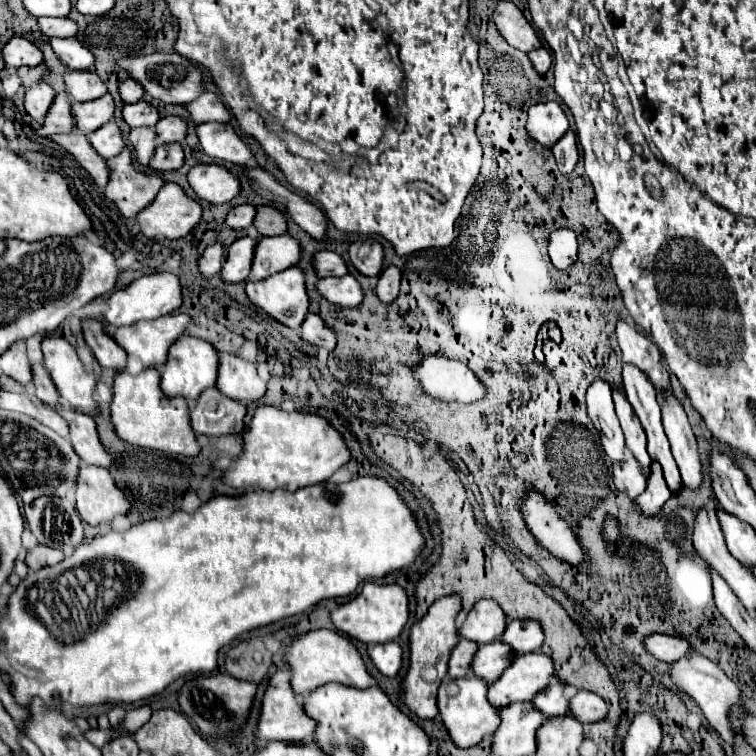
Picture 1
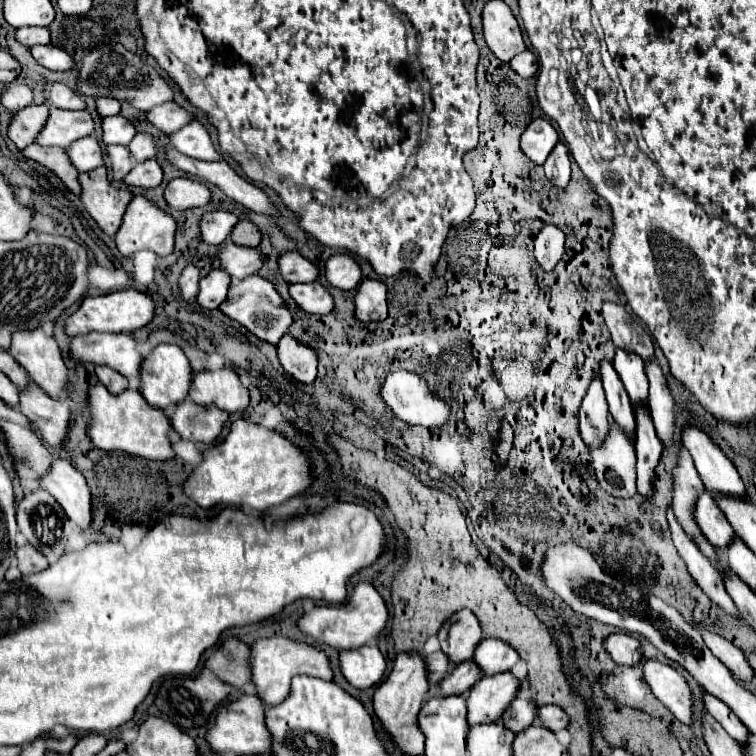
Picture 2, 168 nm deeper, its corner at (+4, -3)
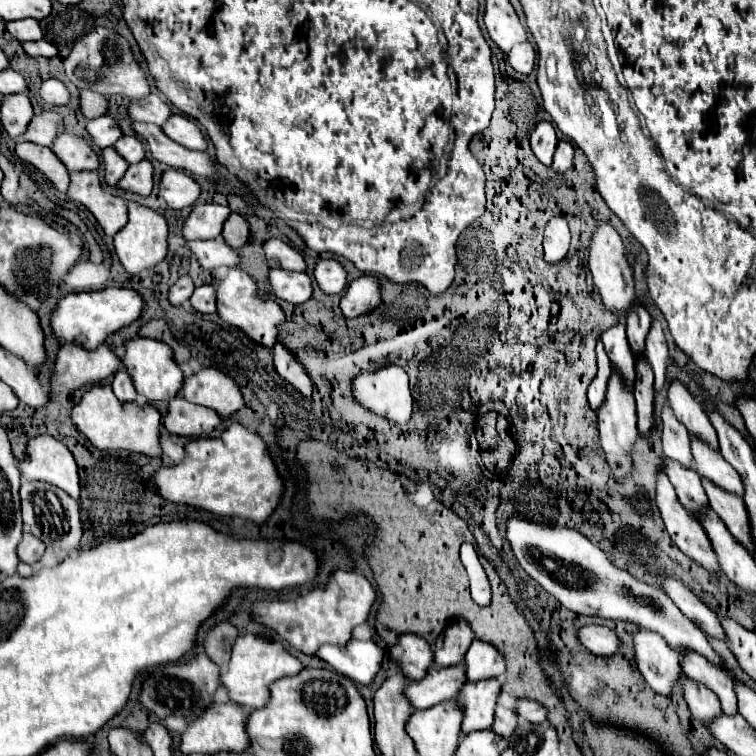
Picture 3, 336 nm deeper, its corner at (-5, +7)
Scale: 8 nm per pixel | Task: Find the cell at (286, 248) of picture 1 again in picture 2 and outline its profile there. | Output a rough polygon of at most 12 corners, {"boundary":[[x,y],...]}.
{"boundary":[[222,244],[218,268],[242,280],[262,266],[256,248]]}

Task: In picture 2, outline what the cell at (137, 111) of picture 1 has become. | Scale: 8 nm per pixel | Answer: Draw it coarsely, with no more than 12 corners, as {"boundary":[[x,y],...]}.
{"boundary":[[122,116],[102,120],[102,142],[126,146],[136,130]]}

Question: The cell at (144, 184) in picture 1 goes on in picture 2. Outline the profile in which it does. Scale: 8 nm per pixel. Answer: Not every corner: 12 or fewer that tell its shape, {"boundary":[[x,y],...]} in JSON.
{"boundary":[[104,166],[78,174],[82,206],[114,236],[132,194]]}

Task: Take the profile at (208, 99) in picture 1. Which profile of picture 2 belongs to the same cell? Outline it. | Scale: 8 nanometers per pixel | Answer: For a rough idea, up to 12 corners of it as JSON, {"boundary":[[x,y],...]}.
{"boundary":[[176,102],[146,112],[146,120],[162,134],[172,134],[192,116]]}

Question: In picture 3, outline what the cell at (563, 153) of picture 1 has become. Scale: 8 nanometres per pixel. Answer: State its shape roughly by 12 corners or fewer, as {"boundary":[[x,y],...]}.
{"boundary":[[557,144],[551,168],[561,174],[573,166],[573,144]]}

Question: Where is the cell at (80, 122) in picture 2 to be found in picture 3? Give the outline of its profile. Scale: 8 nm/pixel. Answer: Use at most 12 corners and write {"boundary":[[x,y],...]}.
{"boundary":[[45,110],[21,140],[51,146],[63,128],[61,114]]}

